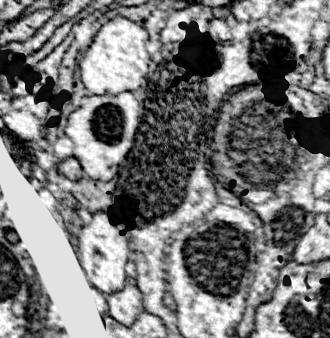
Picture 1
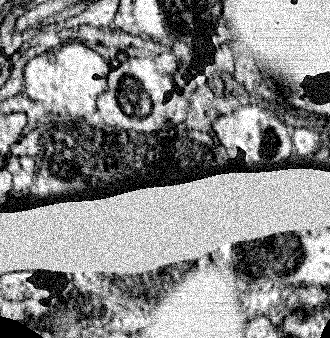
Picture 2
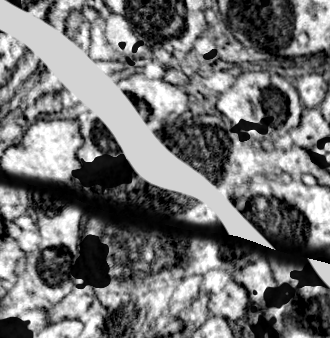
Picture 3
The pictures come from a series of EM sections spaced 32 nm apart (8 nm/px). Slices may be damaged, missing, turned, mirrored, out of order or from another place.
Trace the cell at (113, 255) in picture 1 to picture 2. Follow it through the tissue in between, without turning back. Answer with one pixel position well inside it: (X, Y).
(255, 138)

